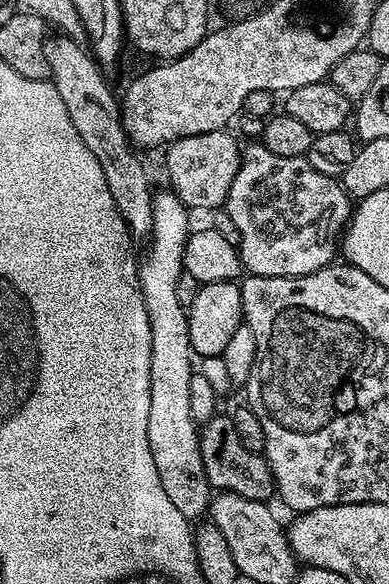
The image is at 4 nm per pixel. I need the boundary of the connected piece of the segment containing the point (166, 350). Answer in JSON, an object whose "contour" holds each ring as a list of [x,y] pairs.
{"contour":[[[172,190],[153,193],[153,230],[149,257],[139,264],[141,293],[147,306],[153,349],[151,350],[151,414],[148,438],[167,498],[187,518],[204,517],[209,511],[211,485],[201,457],[199,424],[193,421],[193,382],[189,361],[189,317],[175,294],[185,263],[185,243],[189,241],[190,209]]]}

